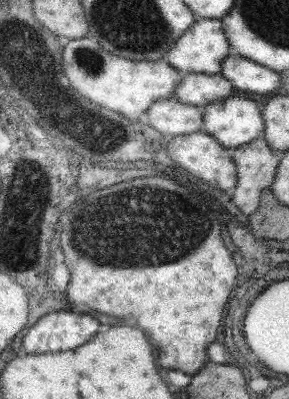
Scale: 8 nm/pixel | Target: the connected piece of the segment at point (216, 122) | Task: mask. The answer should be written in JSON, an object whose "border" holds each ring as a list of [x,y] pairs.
{"border":[[[230,95],[201,106],[202,129],[217,144],[231,151],[263,136],[261,106],[250,99]]]}

